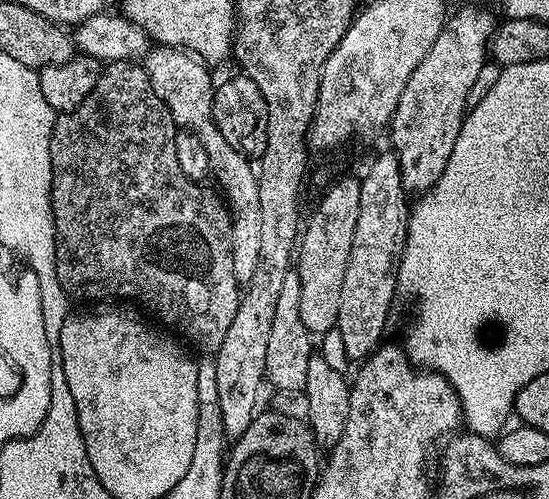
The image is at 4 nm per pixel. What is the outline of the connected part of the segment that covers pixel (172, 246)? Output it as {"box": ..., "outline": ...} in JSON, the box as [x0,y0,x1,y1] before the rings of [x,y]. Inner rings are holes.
{"box":[49,61,241,352],"outline":[[[134,61],[106,63],[100,69],[97,84],[93,84],[93,92],[89,92],[89,96],[85,96],[85,100],[81,100],[77,108],[56,117],[49,140],[49,160],[52,162],[51,219],[55,225],[55,275],[63,294],[72,294],[75,298],[83,298],[86,294],[91,298],[132,298],[145,309],[152,310],[164,322],[164,327],[172,326],[167,328],[176,335],[184,334],[193,345],[200,346],[203,352],[214,352],[221,348],[225,332],[229,332],[229,324],[233,324],[233,316],[241,297],[241,284],[233,276],[231,215],[224,199],[214,189],[206,190],[206,185],[189,180],[189,176],[181,172],[181,164],[177,164],[176,133],[177,127],[171,113],[167,111],[167,105],[153,92],[153,84],[146,69]]]}

